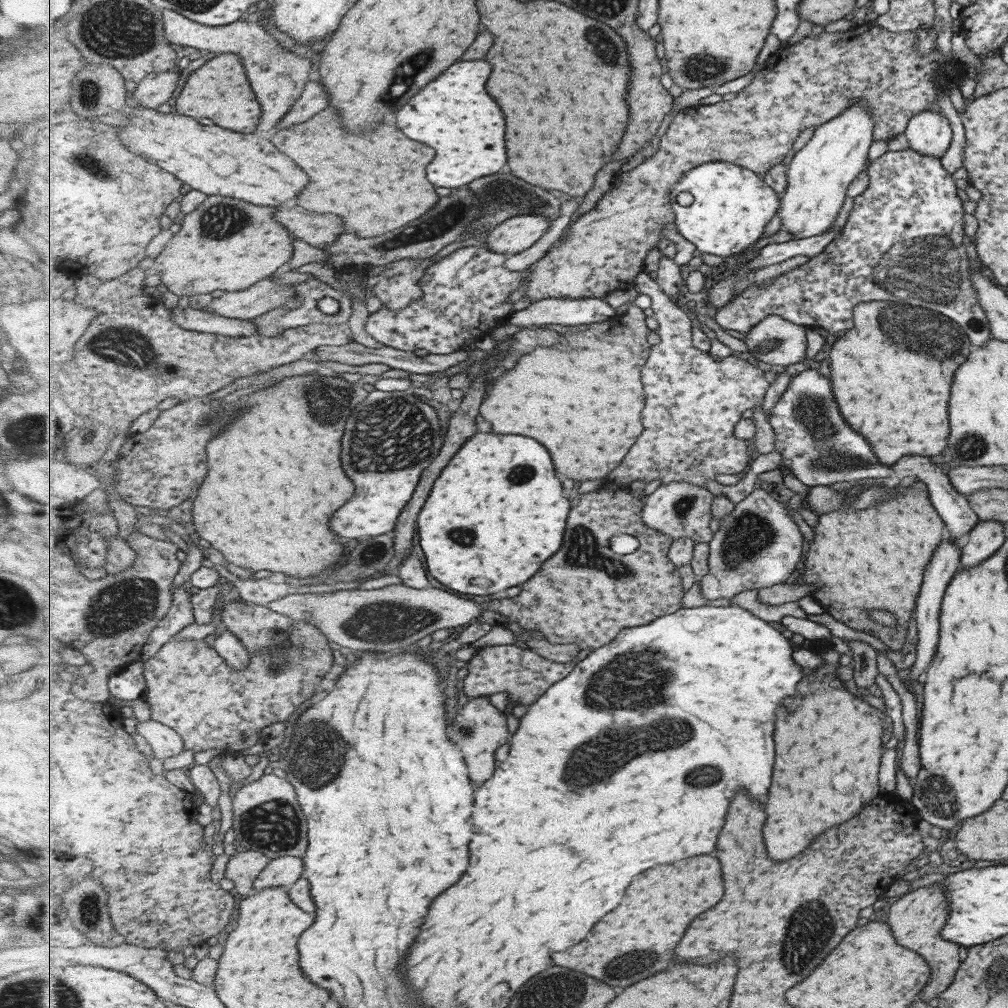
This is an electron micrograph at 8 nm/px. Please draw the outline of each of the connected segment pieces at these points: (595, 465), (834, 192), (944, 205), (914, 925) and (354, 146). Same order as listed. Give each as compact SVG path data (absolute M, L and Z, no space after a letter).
M631 303L625 314L617 314L607 322L593 323L587 330L564 332L567 341L562 346L538 347L538 352L531 352L520 360L512 374L500 376L500 380L493 384L481 406L481 414L494 422L494 430L498 434L524 434L544 440L544 444L552 448L552 456L556 456L560 474L582 482L606 478L610 472L620 468L632 446L646 430L642 424L642 414L646 408L642 370L653 353L646 318L644 308Z
M856 101L842 114L815 127L808 144L797 152L789 164L790 186L782 194L779 212L784 228L792 232L795 239L821 235L834 222L846 200L846 188L850 188L865 169L873 130L873 114L867 102Z
M910 147L906 150L900 151L886 151L882 156L874 159L872 164L868 165L867 173L869 176L868 188L858 196L854 197L852 210L850 210L849 219L846 220L844 227L840 228L839 234L836 235L830 244L818 255L812 259L806 259L807 264L788 273L784 273L782 277L772 280L772 285L750 285L746 290L737 296L730 304L719 309L717 312L717 323L722 329L733 330L740 333L748 334L755 330L758 324L763 323L764 320L770 318L770 315L781 314L786 320L800 324L804 327L821 327L830 333L842 332L842 330L850 331L850 328L855 327L854 308L860 303L870 303L872 301L900 301L909 305L927 308L948 319L954 320L966 332L966 336L971 340L971 343L976 347L983 347L991 338L992 329L989 328L988 319L986 319L985 312L980 306L978 300L978 293L972 287L972 271L970 271L970 261L968 261L968 254L963 245L964 234L964 209L962 201L956 195L956 185L951 177L951 174L944 170L941 158L936 158L930 155L920 154Z
M933 883L904 893L889 907L888 922L892 926L892 932L894 932L894 938L898 940L898 944L902 944L910 950L916 950L930 966L934 966L932 978L930 978L928 986L925 986L921 992L924 1002L932 1000L949 987L962 961L962 956L958 955L959 945L948 942L940 936L940 930L944 928L948 916L950 916L950 904L946 902L946 888L942 884L938 886Z
M328 108L320 112L316 120L308 120L308 124L296 124L296 128L282 130L274 136L274 140L312 176L308 192L300 196L300 204L308 204L310 210L322 214L334 212L342 216L348 222L348 230L356 234L360 232L360 236L377 237L394 232L398 226L402 228L418 220L422 214L430 212L440 202L436 186L428 180L428 166L436 158L436 148L408 138L400 128L390 126L388 122L380 124L372 134L350 134L342 124L340 112L336 108Z

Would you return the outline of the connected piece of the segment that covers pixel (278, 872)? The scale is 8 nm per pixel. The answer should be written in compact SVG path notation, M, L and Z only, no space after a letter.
M298 856L275 858L266 867L256 882L256 890L282 888L295 885L305 873L305 859Z

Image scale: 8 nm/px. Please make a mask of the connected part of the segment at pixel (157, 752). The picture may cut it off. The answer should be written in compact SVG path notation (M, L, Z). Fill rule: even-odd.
M151 718L139 724L139 734L144 736L152 746L154 757L158 760L166 760L174 756L180 756L187 750L184 738L171 726L162 724Z

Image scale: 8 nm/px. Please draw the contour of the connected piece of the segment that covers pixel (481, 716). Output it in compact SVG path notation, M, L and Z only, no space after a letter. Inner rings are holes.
M492 696L475 697L463 706L456 719L451 735L456 741L456 746L464 752L471 775L476 782L486 782L494 776L500 761L498 753L501 747L510 743L513 739L508 728L508 715L501 711L492 700Z

